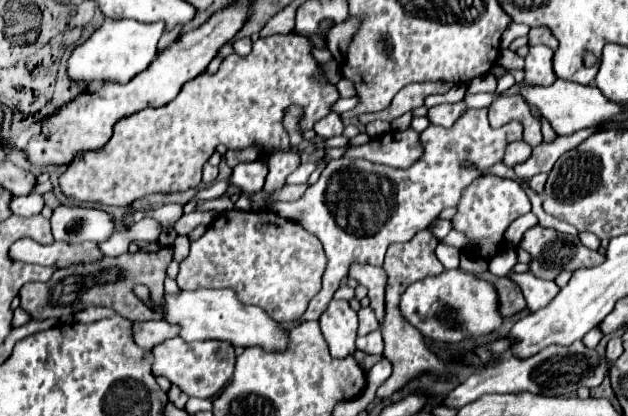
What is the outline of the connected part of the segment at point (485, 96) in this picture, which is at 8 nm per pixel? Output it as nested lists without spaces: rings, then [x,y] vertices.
[[[480,93],[480,95],[466,95],[464,97],[466,105],[470,109],[482,109],[482,107],[488,107],[492,101],[494,101],[494,95],[492,93]]]

